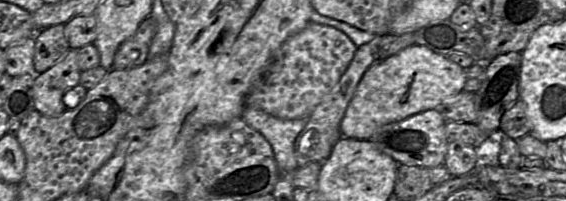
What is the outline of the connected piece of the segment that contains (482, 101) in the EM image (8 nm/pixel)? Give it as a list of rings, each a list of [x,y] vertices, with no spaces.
[[[500,54],[486,64],[486,78],[475,92],[475,123],[489,135],[500,128],[504,111],[519,99],[519,77],[522,54]]]

